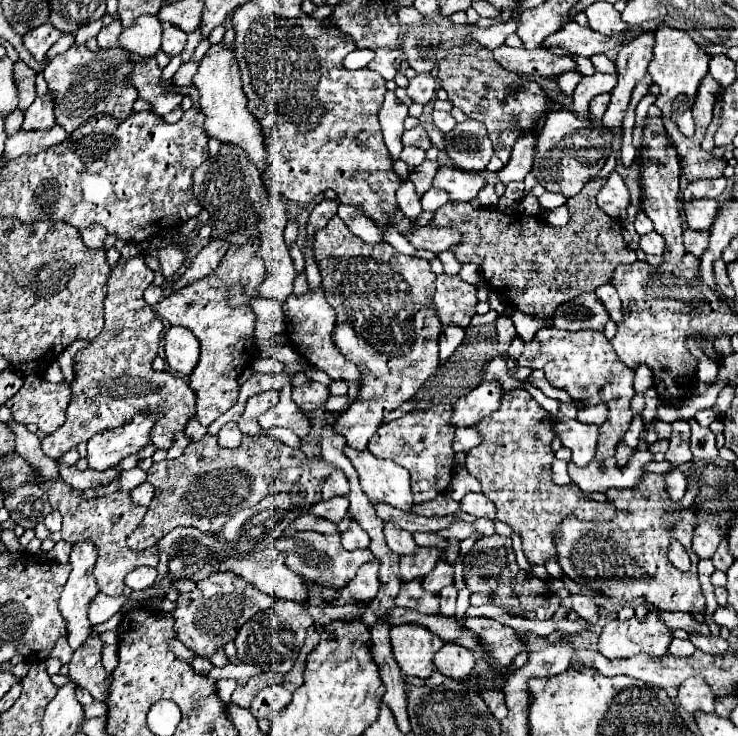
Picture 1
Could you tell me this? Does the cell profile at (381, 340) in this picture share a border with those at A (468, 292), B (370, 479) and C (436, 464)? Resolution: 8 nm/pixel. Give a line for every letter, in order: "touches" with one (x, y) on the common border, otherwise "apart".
A: touches (430, 306)
B: touches (355, 448)
C: touches (372, 434)

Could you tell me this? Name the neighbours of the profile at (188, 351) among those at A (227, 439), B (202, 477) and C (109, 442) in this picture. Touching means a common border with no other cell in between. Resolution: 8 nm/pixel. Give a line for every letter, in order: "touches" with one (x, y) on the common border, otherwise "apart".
A: apart
B: apart
C: apart

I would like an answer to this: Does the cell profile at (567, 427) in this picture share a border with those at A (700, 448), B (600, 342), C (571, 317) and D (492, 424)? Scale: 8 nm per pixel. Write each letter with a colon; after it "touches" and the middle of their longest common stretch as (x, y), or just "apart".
A: apart
B: touches (597, 442)
C: apart
D: touches (552, 427)

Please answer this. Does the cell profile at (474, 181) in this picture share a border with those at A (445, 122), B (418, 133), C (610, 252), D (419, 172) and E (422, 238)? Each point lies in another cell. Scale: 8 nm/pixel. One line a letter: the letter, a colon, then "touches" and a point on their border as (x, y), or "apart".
A: apart
B: apart
C: touches (459, 201)
D: touches (434, 176)
E: apart

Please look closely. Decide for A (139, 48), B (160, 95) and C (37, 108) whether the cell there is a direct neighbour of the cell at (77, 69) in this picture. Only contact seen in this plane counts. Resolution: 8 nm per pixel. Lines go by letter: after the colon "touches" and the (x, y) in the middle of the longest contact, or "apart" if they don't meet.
A: touches (124, 49)
B: touches (129, 83)
C: touches (53, 105)

